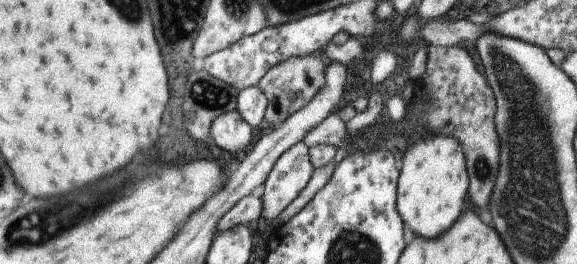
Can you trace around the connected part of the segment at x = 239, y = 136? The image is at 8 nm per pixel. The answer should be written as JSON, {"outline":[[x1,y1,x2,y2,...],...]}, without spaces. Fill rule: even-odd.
{"outline":[[234,109,217,116,209,126,209,136,213,144,226,152,240,152,250,144,251,126,242,120]]}

